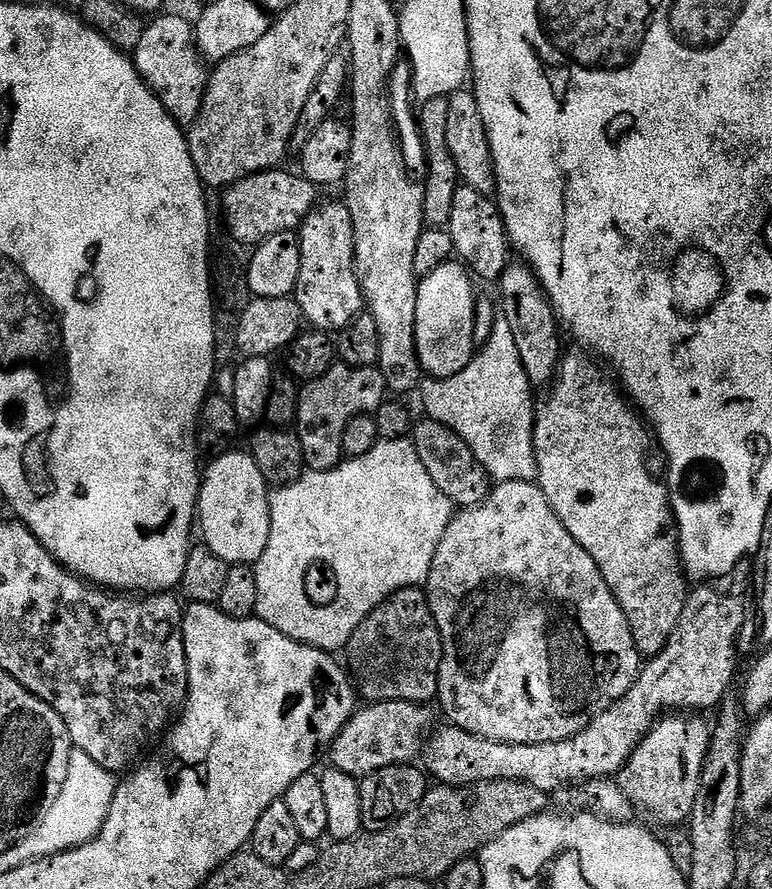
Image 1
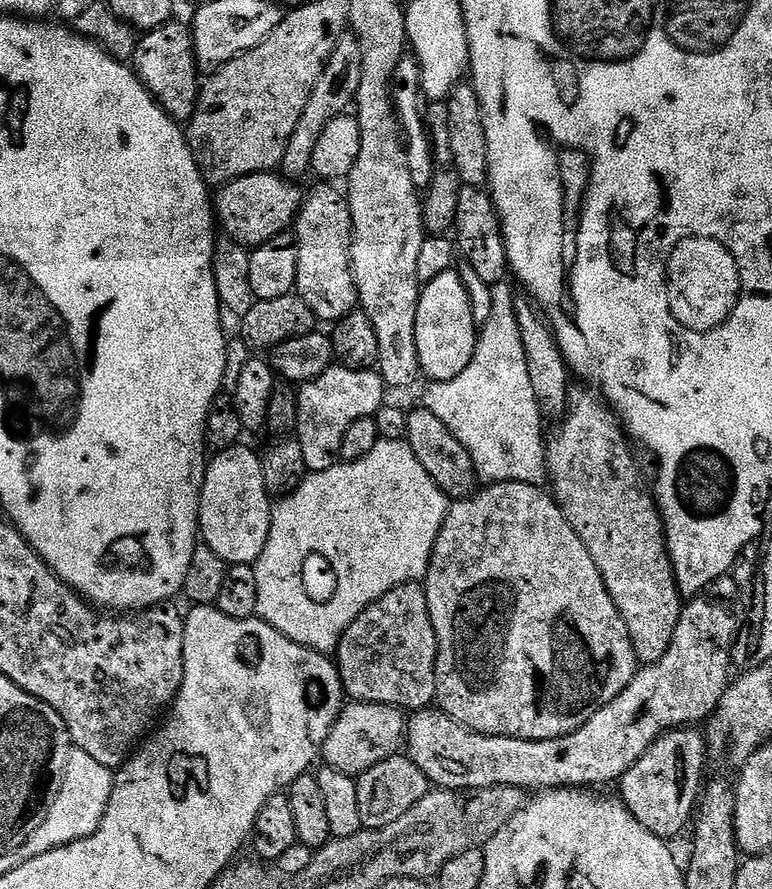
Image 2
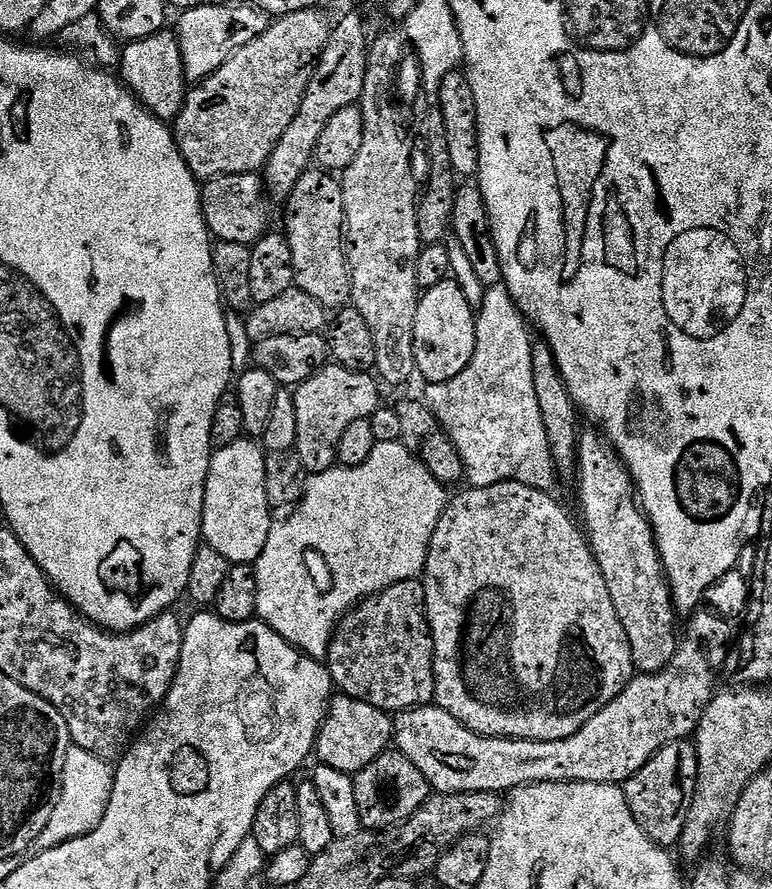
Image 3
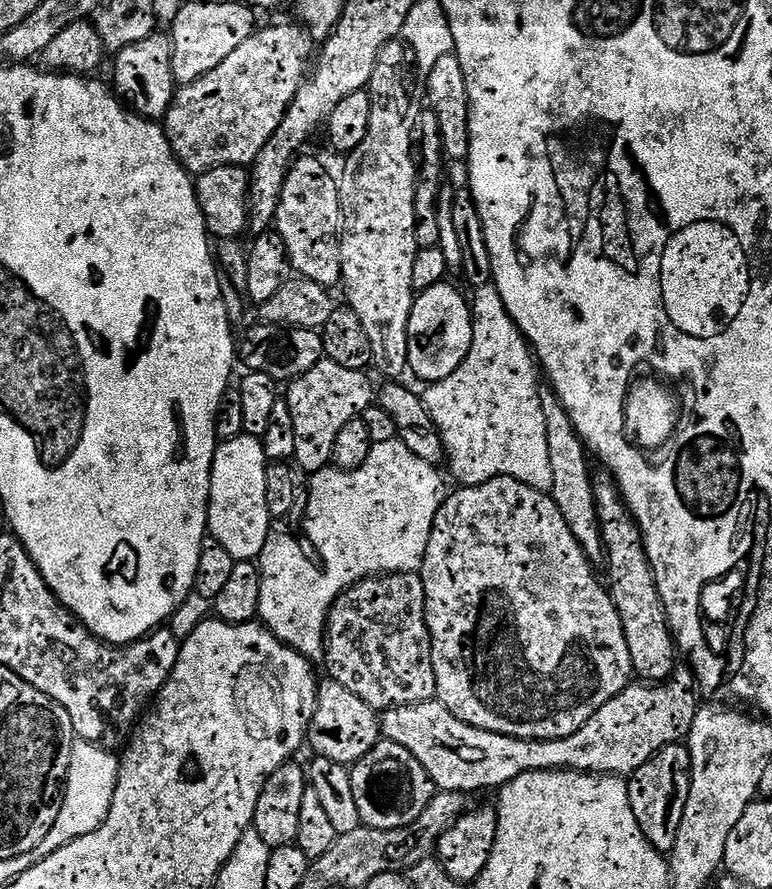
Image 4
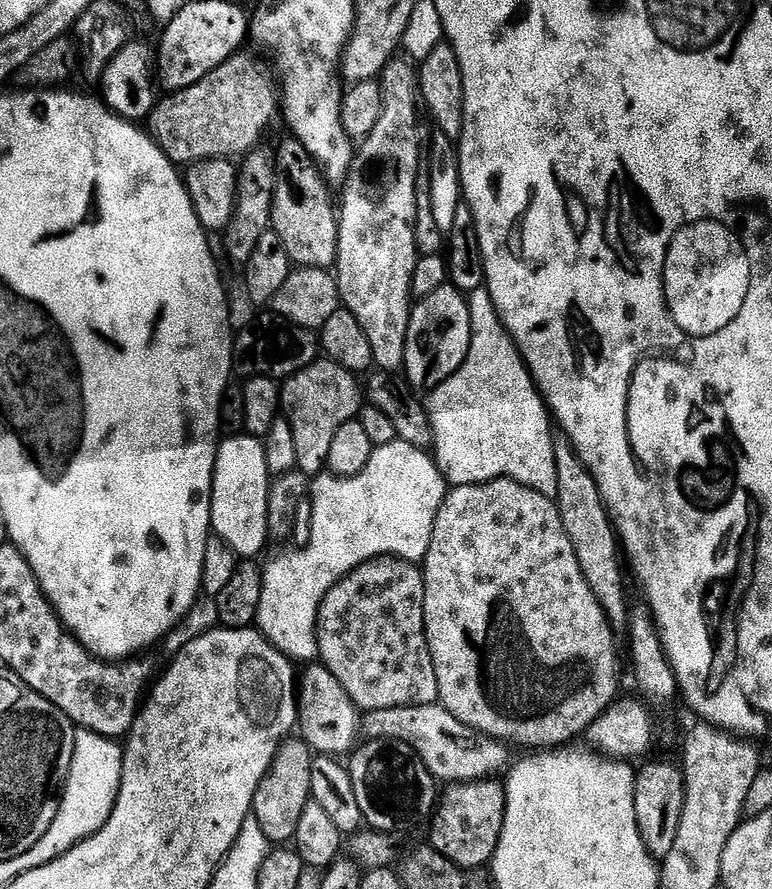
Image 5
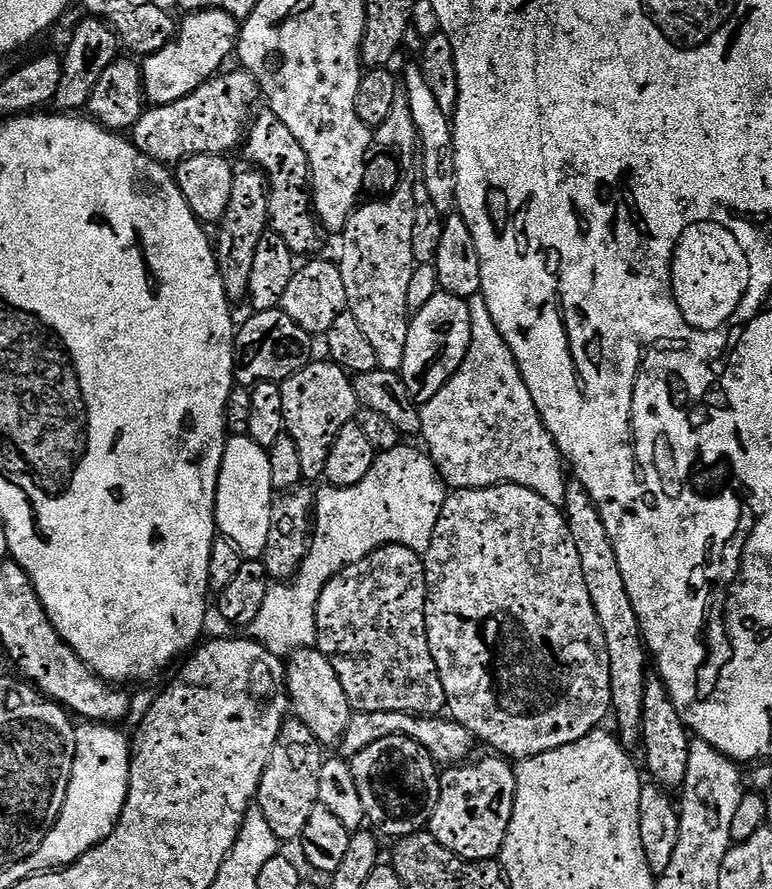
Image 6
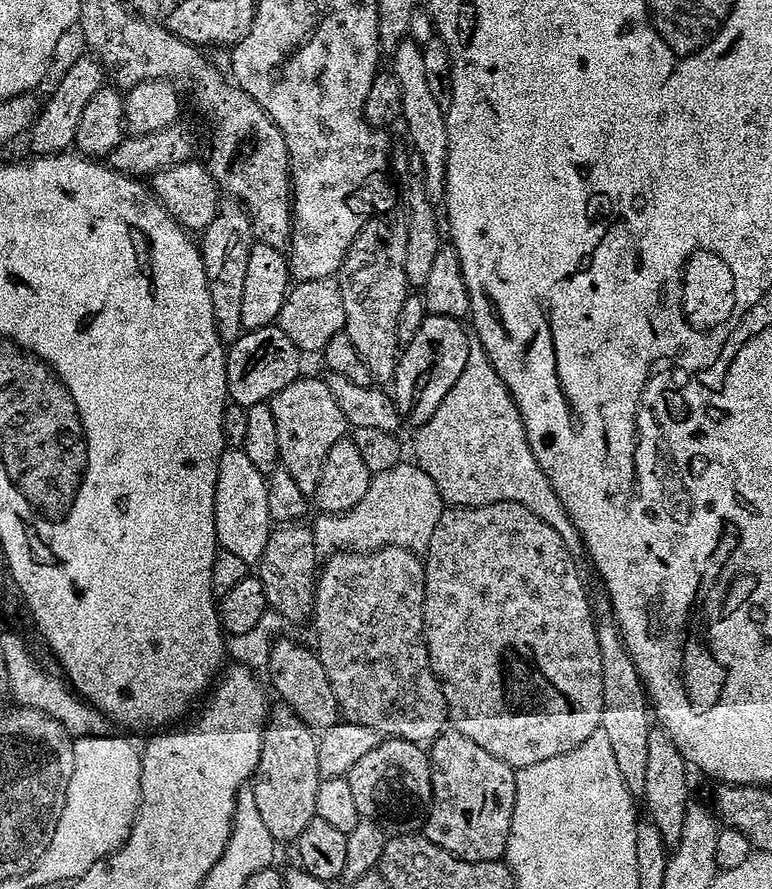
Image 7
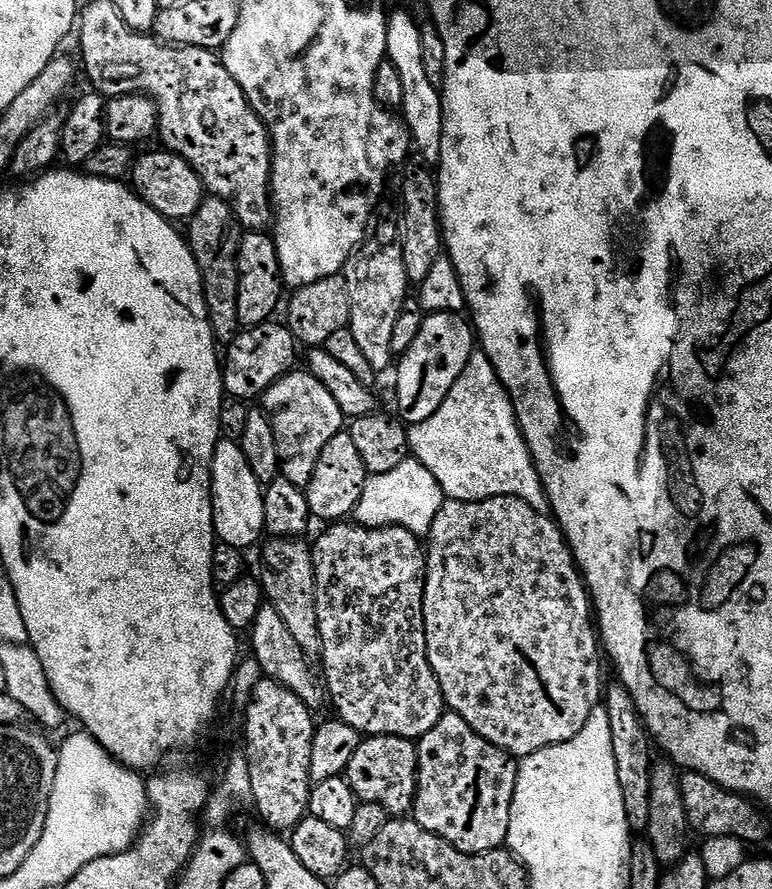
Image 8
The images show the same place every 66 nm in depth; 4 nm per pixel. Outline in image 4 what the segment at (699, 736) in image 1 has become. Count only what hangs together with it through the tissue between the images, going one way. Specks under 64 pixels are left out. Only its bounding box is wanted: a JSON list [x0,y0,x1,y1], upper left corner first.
[627,743,690,854]

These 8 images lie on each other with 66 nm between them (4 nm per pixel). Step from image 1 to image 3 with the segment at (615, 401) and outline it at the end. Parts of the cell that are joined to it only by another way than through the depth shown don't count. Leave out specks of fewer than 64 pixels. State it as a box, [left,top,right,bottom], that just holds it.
[574,431,678,674]

